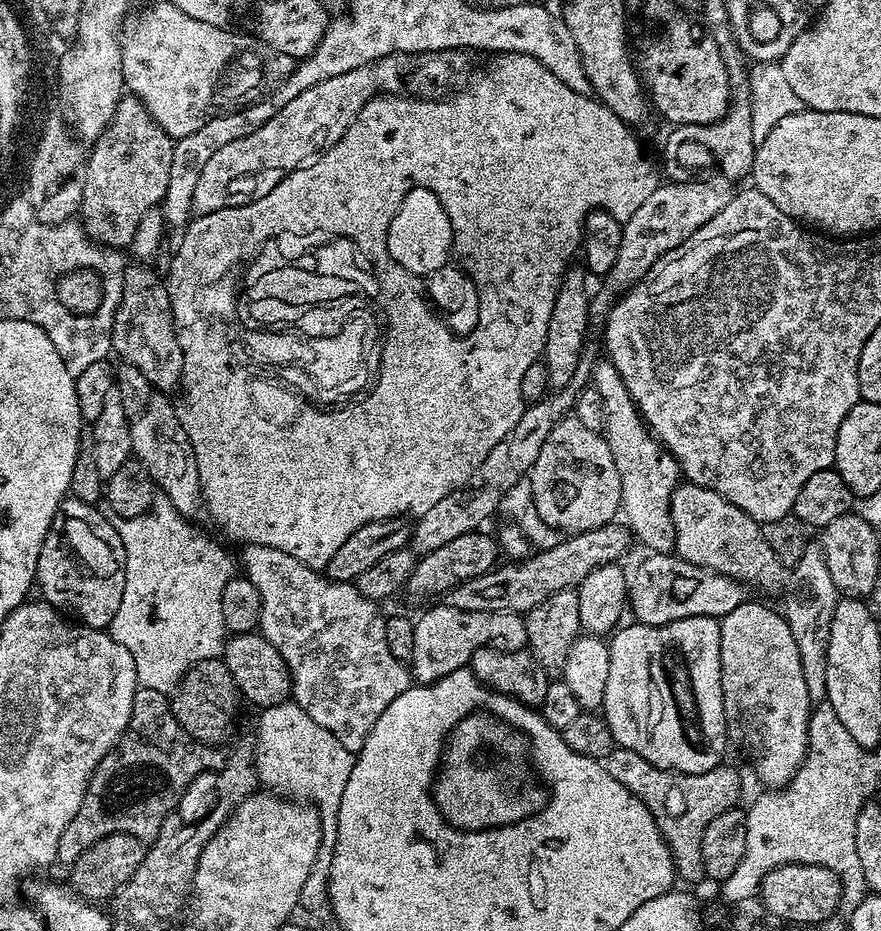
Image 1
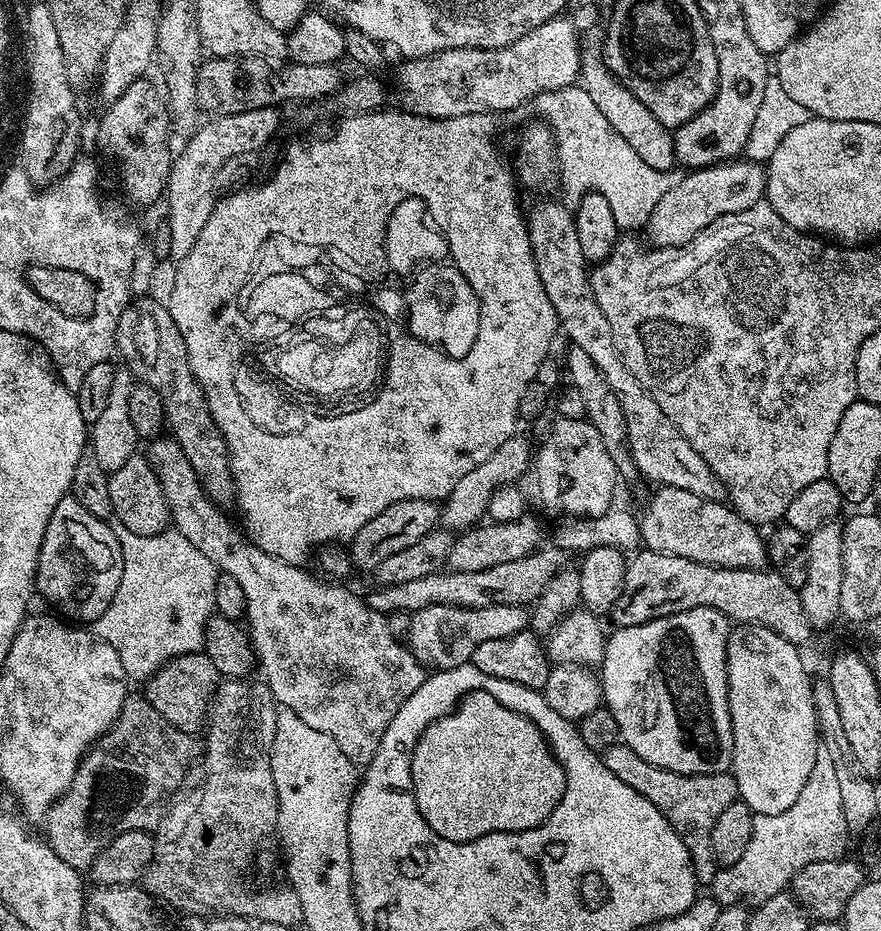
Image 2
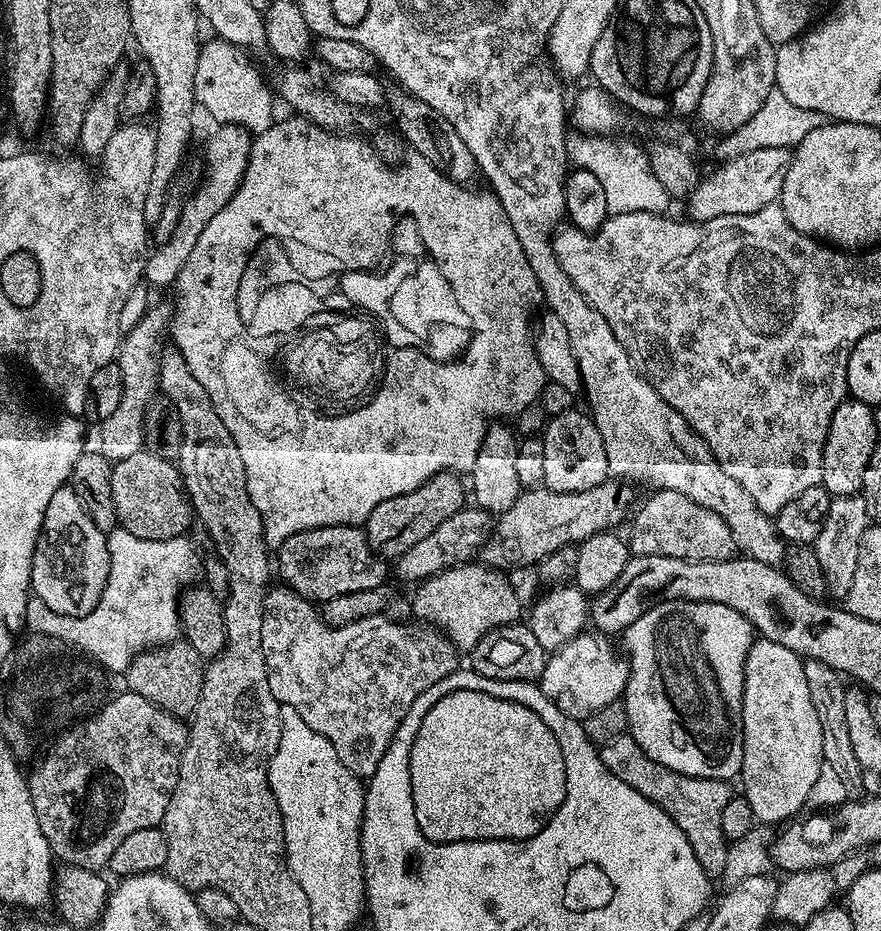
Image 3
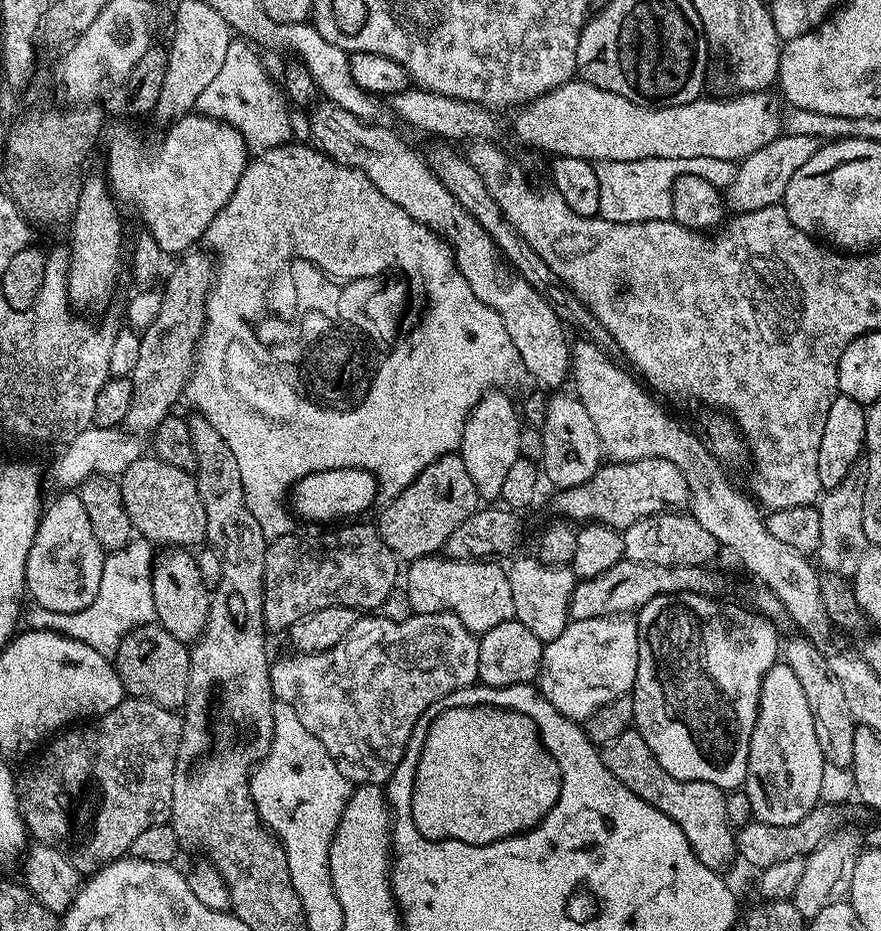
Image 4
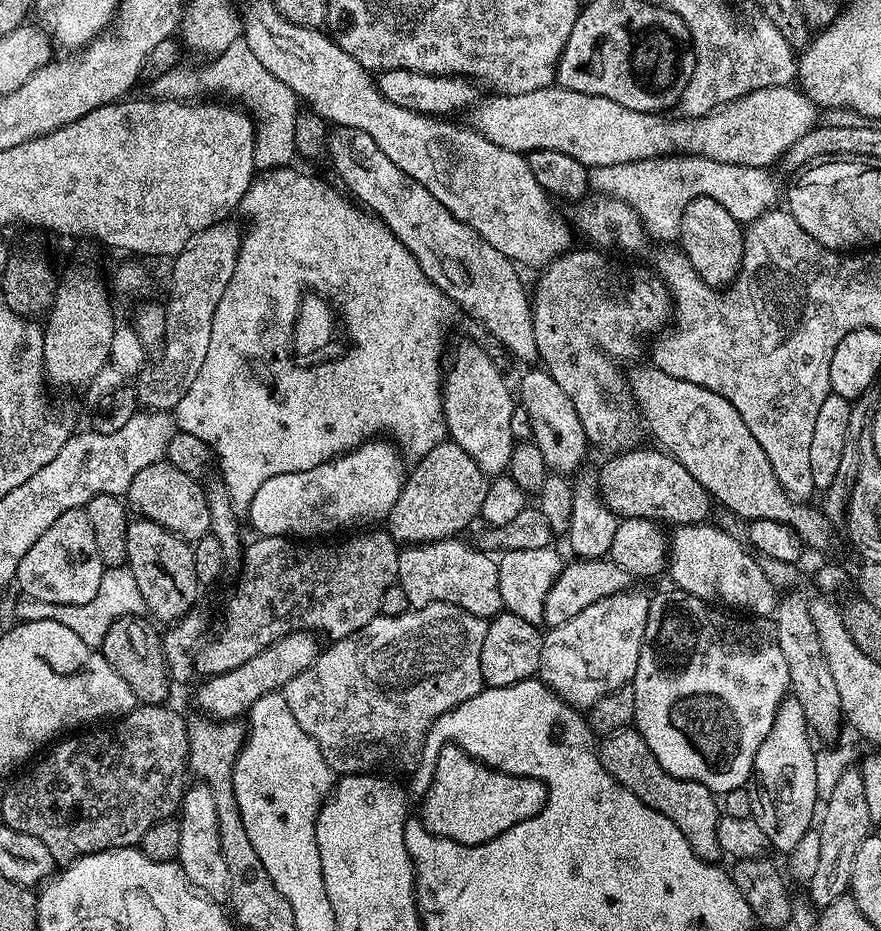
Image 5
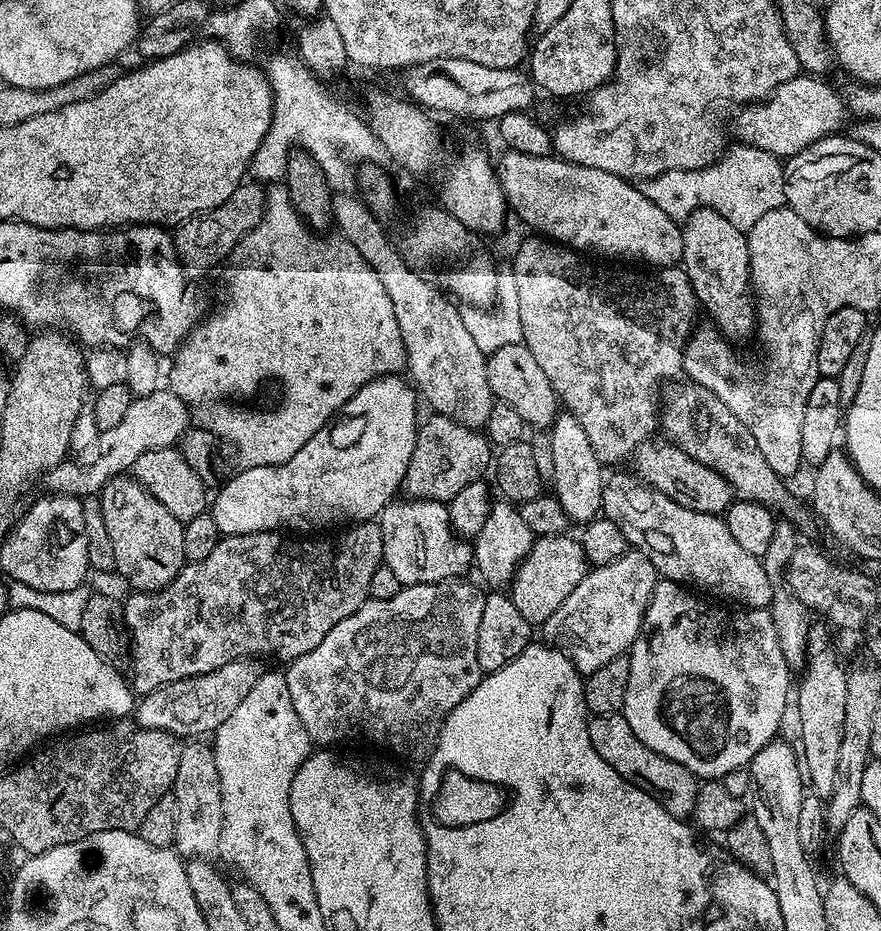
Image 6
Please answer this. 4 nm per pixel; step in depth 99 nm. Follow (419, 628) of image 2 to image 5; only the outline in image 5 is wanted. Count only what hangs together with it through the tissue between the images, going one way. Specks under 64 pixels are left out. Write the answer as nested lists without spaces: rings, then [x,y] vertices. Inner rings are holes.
[[[460,538],[405,547],[398,558],[396,578],[398,588],[404,591],[412,608],[446,602],[481,618],[494,617],[504,608],[502,594],[499,593],[497,561],[487,551],[463,544]]]

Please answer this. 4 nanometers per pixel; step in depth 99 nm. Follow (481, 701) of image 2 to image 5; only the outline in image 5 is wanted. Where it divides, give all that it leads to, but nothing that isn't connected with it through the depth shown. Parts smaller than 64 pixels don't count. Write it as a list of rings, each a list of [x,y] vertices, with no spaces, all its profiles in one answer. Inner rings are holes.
[[[447,744],[436,759],[430,788],[421,799],[422,808],[418,814],[426,830],[435,836],[450,838],[462,845],[478,845],[485,844],[512,829],[514,825],[536,816],[547,800],[548,790],[544,782],[537,777],[514,776],[508,772],[500,772],[473,758],[463,747]]]

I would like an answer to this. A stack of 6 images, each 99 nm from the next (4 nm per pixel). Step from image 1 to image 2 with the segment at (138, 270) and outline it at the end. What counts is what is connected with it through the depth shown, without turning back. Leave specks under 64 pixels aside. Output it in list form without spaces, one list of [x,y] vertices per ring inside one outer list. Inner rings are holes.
[[[143,295],[133,299],[124,307],[118,318],[115,351],[118,356],[124,359],[123,367],[131,372],[139,383],[150,386],[161,398],[167,427],[172,427],[170,434],[173,439],[180,443],[186,458],[190,458],[190,466],[194,466],[194,474],[198,474],[208,499],[219,506],[231,505],[236,498],[236,483],[232,477],[232,462],[228,459],[226,438],[220,432],[220,427],[214,422],[202,386],[190,370],[190,358],[186,354],[186,342],[182,338],[182,334],[178,334],[178,326],[174,326],[174,318],[170,314],[167,303],[160,301],[159,304],[158,301],[151,300],[151,298],[151,295]]]

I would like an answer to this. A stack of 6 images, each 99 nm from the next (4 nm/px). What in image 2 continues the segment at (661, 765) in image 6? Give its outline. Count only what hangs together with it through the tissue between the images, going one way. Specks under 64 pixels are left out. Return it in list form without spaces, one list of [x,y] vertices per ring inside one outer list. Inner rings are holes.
[[[623,742],[610,745],[602,755],[606,770],[611,770],[617,778],[622,778],[626,786],[634,786],[638,794],[650,798],[650,802],[654,802],[654,806],[662,810],[670,826],[674,826],[678,838],[686,842],[686,850],[696,871],[697,885],[711,885],[717,874],[718,865],[714,858],[714,846],[710,846],[710,830],[714,830],[714,821],[718,819],[718,814],[722,814],[722,810],[726,810],[726,806],[735,802],[740,794],[731,771],[683,776],[654,766],[646,762],[646,758],[638,758],[638,754],[634,754],[634,750],[630,750],[630,746],[626,746]]]

